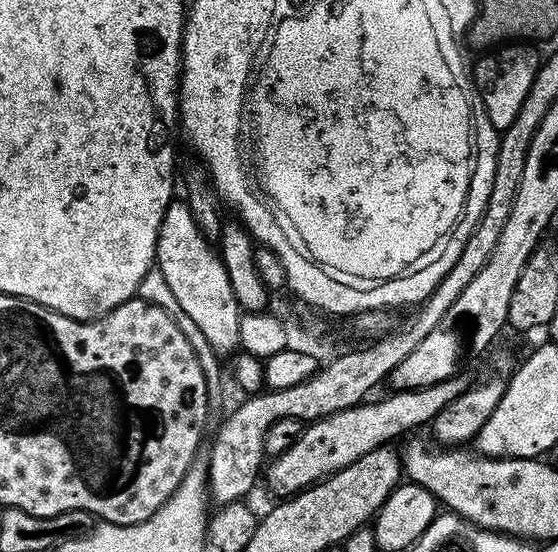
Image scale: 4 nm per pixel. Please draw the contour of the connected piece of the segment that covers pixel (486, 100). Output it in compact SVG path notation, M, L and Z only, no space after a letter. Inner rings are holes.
M503 44L488 49L473 62L475 88L489 116L489 124L493 124L497 132L509 128L509 124L517 120L517 112L521 112L521 104L525 104L525 96L529 96L529 88L533 88L533 80L541 65L541 54L539 58L538 52L531 46L534 45Z

